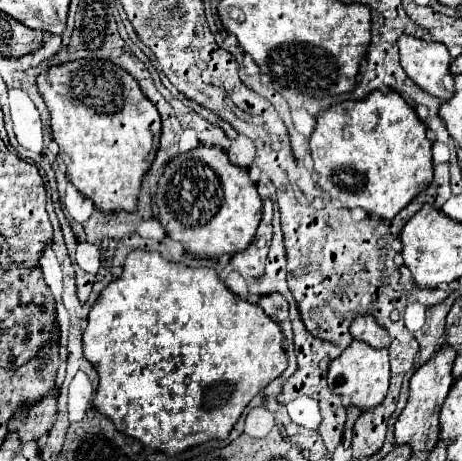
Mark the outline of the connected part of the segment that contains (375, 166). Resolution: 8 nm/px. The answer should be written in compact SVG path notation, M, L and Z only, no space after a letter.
M371 91L361 101L343 101L321 111L317 115L317 125L311 133L309 145L315 171L319 175L319 187L343 207L363 207L367 213L373 213L381 219L393 219L415 195L427 189L433 179L431 141L427 139L427 127L397 91Z

